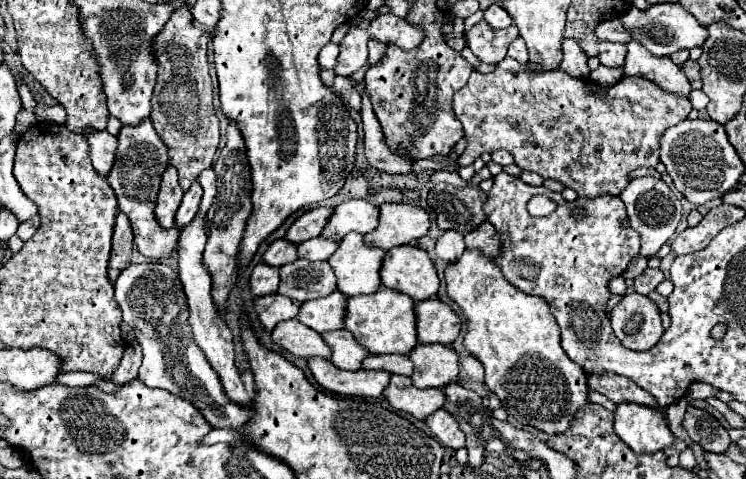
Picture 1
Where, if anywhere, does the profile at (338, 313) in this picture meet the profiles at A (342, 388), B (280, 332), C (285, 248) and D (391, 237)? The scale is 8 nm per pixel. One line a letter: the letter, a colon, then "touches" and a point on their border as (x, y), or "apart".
A: apart
B: touches (308, 326)
C: apart
D: apart

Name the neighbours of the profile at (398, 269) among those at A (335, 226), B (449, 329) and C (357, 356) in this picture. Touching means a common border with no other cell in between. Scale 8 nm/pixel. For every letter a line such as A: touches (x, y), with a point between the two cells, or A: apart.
A: apart
B: touches (426, 299)
C: apart

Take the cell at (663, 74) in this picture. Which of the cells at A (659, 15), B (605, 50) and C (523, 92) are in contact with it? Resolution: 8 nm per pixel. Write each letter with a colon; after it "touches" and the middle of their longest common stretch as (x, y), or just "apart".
A: touches (648, 49)
B: touches (626, 55)
C: touches (658, 85)

